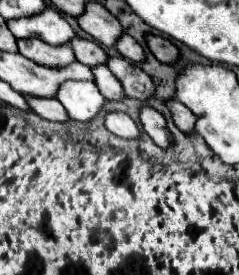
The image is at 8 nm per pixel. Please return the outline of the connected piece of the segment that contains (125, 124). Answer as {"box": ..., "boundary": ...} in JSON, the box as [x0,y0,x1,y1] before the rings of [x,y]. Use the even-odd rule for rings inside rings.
{"box":[104,111,138,139],"boundary":[[[110,111],[110,113],[106,113],[104,125],[106,125],[108,131],[112,131],[118,137],[124,137],[124,139],[136,139],[138,137],[136,123],[126,113],[122,113],[122,111]]]}

